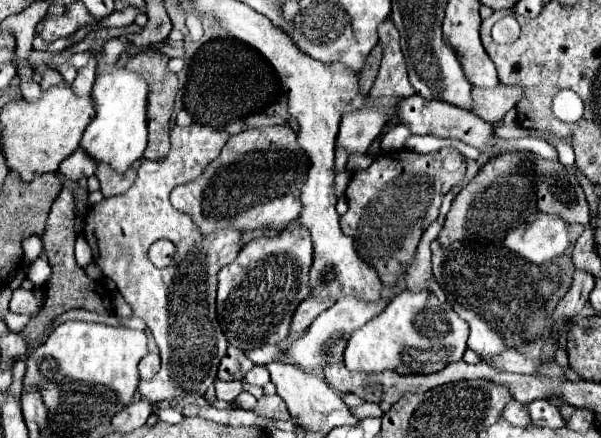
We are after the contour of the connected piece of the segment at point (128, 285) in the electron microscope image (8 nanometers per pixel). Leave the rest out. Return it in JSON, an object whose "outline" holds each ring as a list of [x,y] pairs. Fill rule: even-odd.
{"outline":[[[192,123],[190,127],[174,125],[170,153],[158,161],[144,159],[138,169],[138,177],[136,177],[134,185],[124,195],[102,199],[100,203],[92,205],[86,215],[84,237],[86,237],[88,245],[92,247],[94,263],[102,269],[102,273],[108,279],[112,279],[118,285],[118,291],[122,293],[126,303],[132,307],[132,315],[146,321],[148,329],[152,331],[152,335],[160,347],[162,369],[156,373],[154,379],[140,381],[140,385],[138,385],[140,395],[152,403],[164,401],[164,399],[188,397],[188,395],[202,397],[206,393],[206,389],[214,383],[220,359],[224,357],[226,347],[228,347],[224,333],[220,331],[220,325],[216,321],[216,285],[218,285],[216,275],[224,265],[228,265],[236,259],[236,255],[242,247],[242,241],[240,241],[242,235],[238,231],[224,229],[224,231],[216,231],[208,237],[200,237],[192,219],[188,215],[176,211],[168,201],[170,191],[186,181],[194,181],[206,169],[206,165],[212,163],[220,155],[226,141],[228,141],[228,135],[224,131],[208,127],[208,125],[198,125],[198,123]],[[158,239],[170,239],[172,243],[176,243],[176,255],[174,255],[172,263],[164,269],[154,267],[148,259],[148,247]]]}

